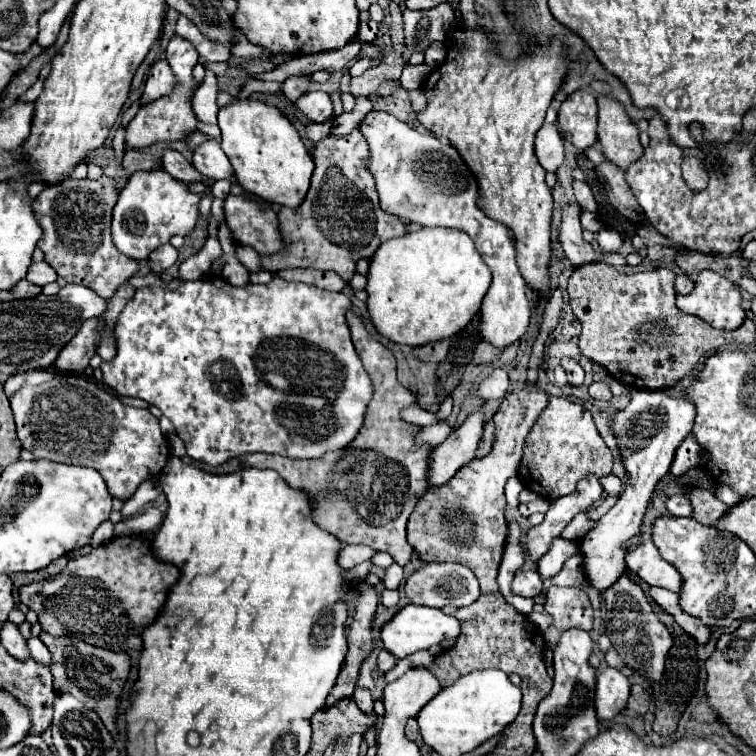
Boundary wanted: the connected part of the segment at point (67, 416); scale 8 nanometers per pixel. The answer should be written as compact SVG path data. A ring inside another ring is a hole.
M41 369L9 377L5 381L5 395L9 397L15 415L17 437L21 439L21 445L25 449L33 451L35 459L51 459L71 465L89 465L103 475L109 493L113 497L129 499L145 479L157 477L165 467L165 461L169 457L169 445L159 429L157 417L151 415L149 409L135 409L123 405L113 393L99 387L97 383L91 383L79 375Z

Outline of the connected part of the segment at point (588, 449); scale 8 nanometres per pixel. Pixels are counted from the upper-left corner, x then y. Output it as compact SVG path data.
M551 395L549 405L527 435L523 461L519 465L521 483L539 493L543 499L555 501L563 495L569 495L585 473L605 477L611 473L611 467L613 455L601 439L591 411L587 411L581 403L575 403L571 397Z

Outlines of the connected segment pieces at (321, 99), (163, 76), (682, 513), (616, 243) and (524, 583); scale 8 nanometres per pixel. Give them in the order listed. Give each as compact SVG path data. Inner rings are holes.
M307 91L307 93L303 93L303 95L297 99L295 107L297 107L299 111L303 111L311 121L317 121L317 123L327 121L327 119L333 115L331 99L329 99L329 95L323 93L323 91Z
M163 59L161 63L155 63L155 65L149 69L141 103L155 101L157 97L163 97L169 89L173 89L173 71L171 71L169 63Z
M685 493L669 497L667 499L667 511L675 517L693 517L693 507L691 507L691 501Z
M601 229L601 231L597 233L597 243L599 243L599 247L601 247L605 253L619 253L619 249L621 249L621 245L623 245L623 239L621 239L621 235L619 235L617 231L613 231L613 229Z
M517 571L511 589L521 597L537 597L543 589L543 581L537 571Z

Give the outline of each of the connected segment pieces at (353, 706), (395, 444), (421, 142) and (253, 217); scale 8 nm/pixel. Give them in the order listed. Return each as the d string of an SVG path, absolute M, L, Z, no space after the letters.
M341 699L337 705L325 707L313 715L311 751L315 755L321 755L325 751L325 739L343 739L351 733L363 733L375 721L375 715L361 713L355 699Z
M347 311L347 325L351 329L353 345L375 389L363 427L353 443L345 449L329 451L319 459L299 461L271 453L251 453L239 457L239 461L243 467L275 469L295 489L307 489L313 499L313 519L319 527L337 535L343 543L363 543L377 551L387 551L393 555L395 563L405 565L413 555L413 547L405 539L405 525L415 503L429 489L427 475L433 447L417 445L415 439L421 427L411 425L401 417L405 407L419 405L419 401L417 395L397 381L393 353L367 333L365 325L353 311Z
M371 111L361 121L359 129L363 129L365 139L369 141L369 171L377 183L381 209L409 223L465 231L493 273L493 283L481 305L481 337L499 349L515 343L527 331L531 317L527 283L515 259L515 241L509 227L487 217L479 207L477 177L469 171L457 149L433 135L419 133L385 111Z
M227 195L223 211L231 235L239 245L253 247L259 255L273 255L283 249L285 243L281 239L273 209L263 211L249 199Z

